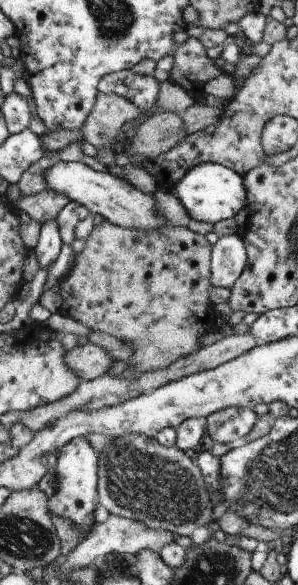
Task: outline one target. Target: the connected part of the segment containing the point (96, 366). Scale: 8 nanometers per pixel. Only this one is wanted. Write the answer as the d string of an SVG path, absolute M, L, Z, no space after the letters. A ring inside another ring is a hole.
M81 342L65 355L68 366L82 381L91 381L107 375L115 361L104 348L89 342Z

